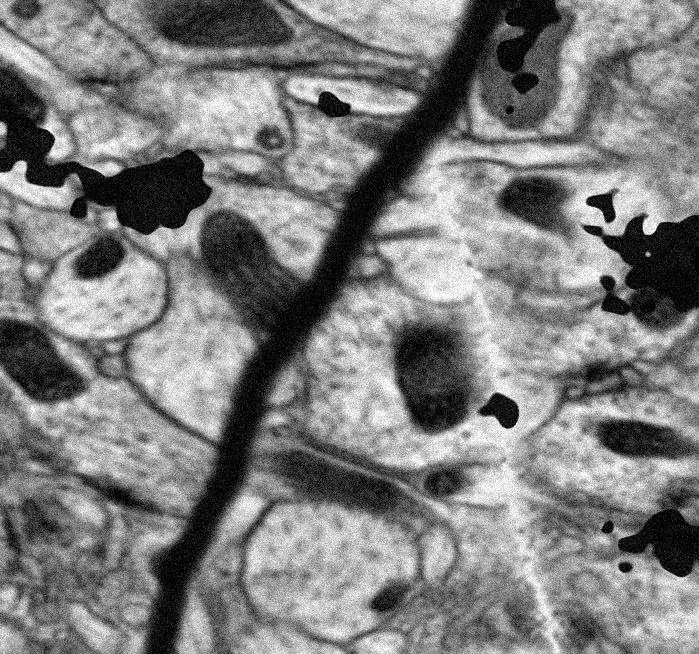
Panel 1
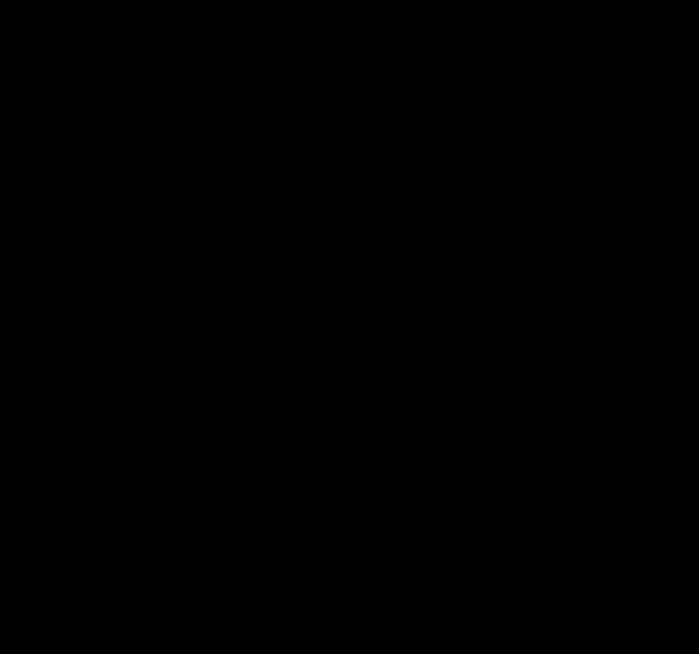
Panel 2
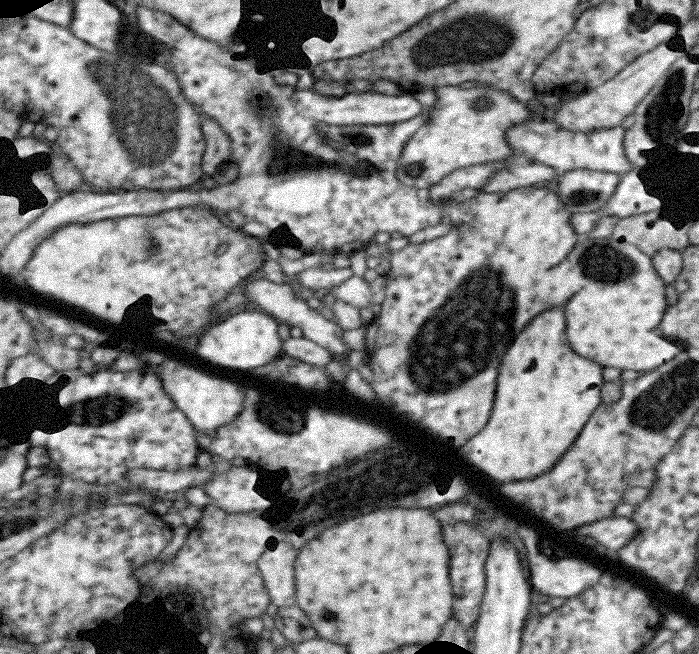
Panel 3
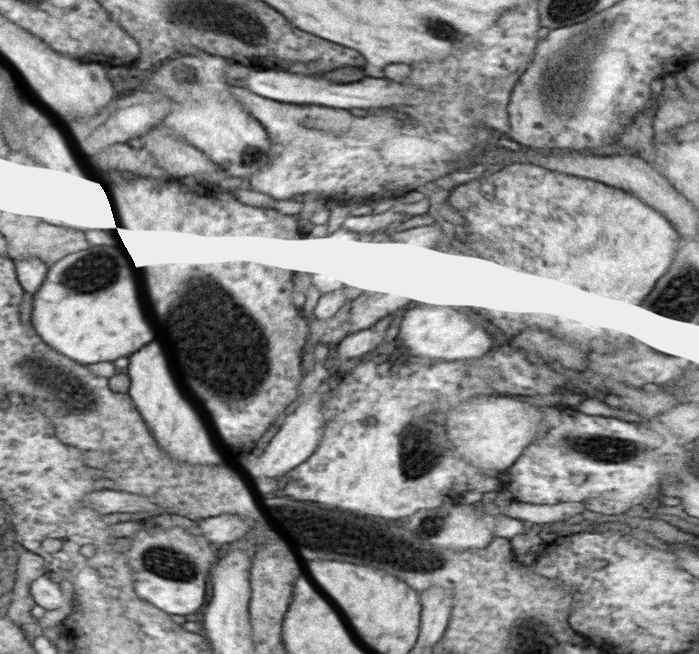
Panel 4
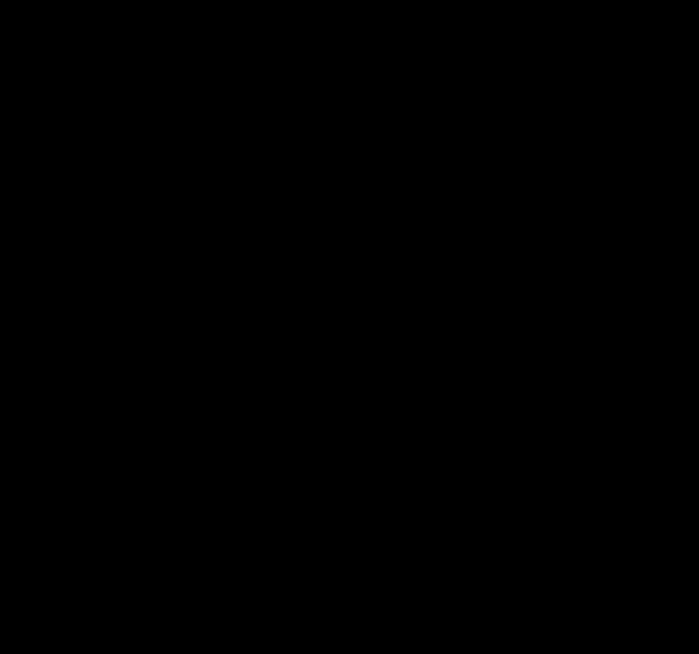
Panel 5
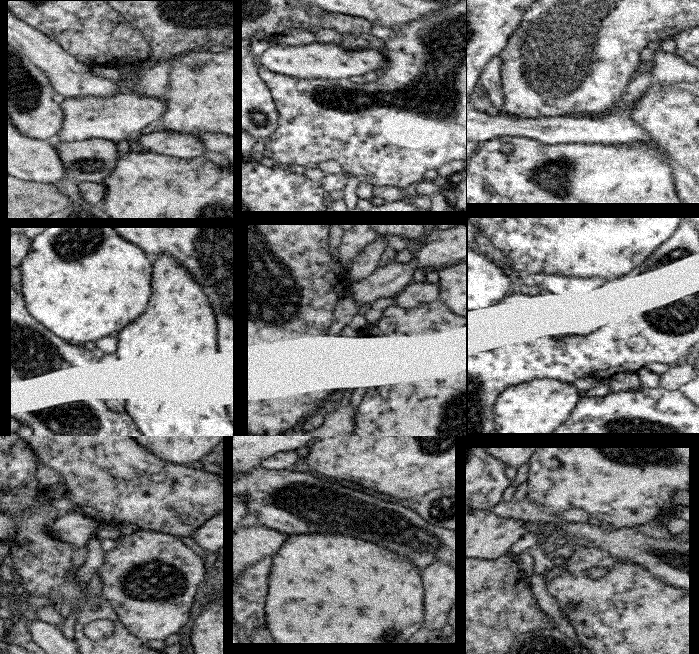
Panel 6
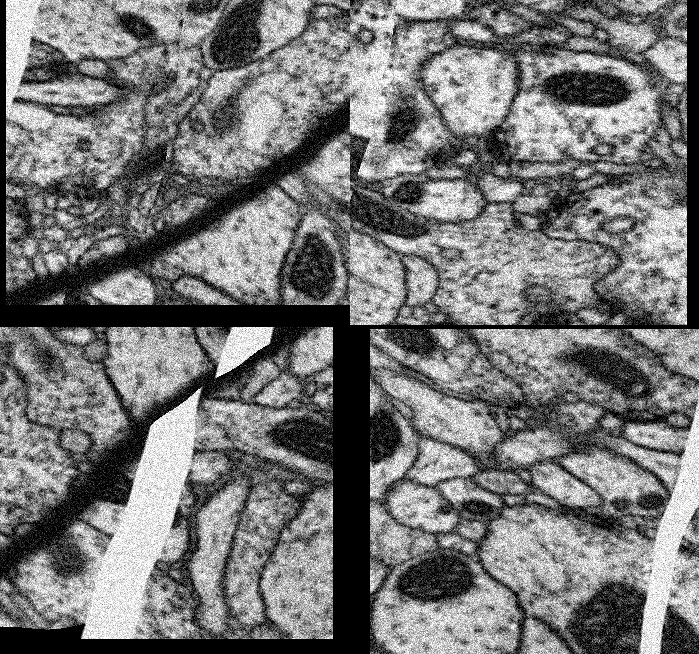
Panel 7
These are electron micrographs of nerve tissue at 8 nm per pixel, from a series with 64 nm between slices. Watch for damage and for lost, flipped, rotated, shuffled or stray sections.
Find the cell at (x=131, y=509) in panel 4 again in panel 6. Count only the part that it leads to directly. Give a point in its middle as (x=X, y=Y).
(x=74, y=528)

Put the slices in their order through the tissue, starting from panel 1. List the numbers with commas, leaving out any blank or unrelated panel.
1, 6, 3, 4, 7

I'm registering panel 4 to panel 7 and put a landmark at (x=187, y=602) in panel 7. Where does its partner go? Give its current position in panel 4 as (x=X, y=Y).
(x=206, y=652)

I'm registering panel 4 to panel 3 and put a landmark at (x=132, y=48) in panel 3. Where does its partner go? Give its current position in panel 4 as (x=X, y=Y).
(x=579, y=9)

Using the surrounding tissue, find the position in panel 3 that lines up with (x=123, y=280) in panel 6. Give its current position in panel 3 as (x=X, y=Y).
(x=592, y=319)

